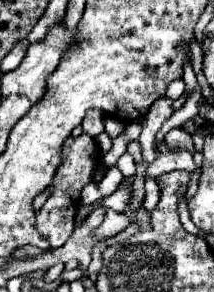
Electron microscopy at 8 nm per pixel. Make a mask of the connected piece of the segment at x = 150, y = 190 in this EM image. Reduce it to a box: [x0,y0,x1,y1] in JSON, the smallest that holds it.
[143,178,161,211]

